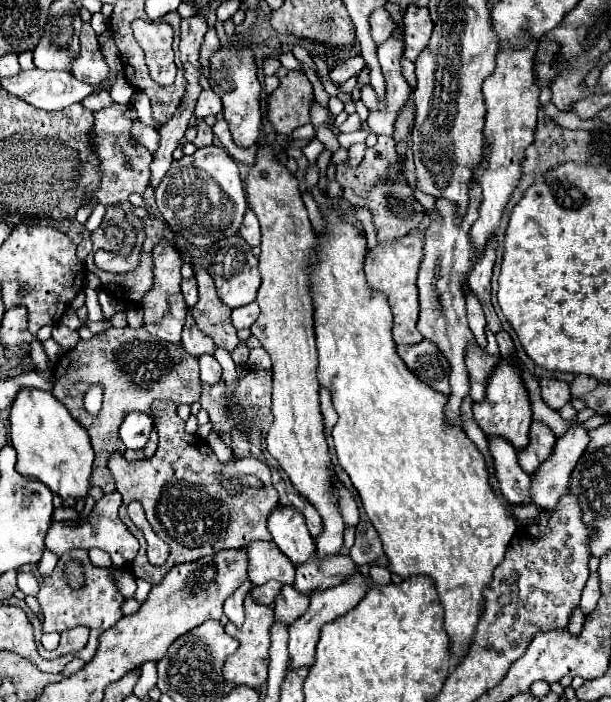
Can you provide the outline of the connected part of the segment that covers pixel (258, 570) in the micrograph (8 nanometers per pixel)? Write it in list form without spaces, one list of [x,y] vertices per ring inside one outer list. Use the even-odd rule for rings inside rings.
[[[255,541],[245,547],[249,555],[249,579],[253,585],[263,585],[267,581],[279,581],[291,585],[295,579],[295,565],[277,549],[277,545]]]

